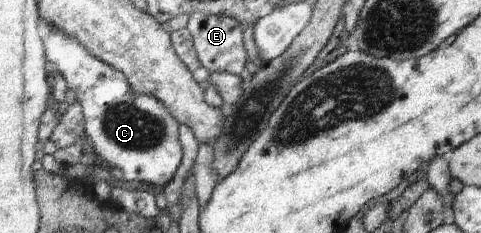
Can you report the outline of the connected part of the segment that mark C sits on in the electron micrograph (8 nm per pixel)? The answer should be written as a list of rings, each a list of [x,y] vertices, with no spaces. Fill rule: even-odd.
[[[39,19],[43,31],[45,56],[65,78],[68,88],[82,107],[84,142],[94,150],[100,165],[120,168],[124,180],[164,186],[174,178],[182,146],[178,141],[179,124],[166,106],[154,96],[136,92],[122,71],[92,56],[76,38]]]

